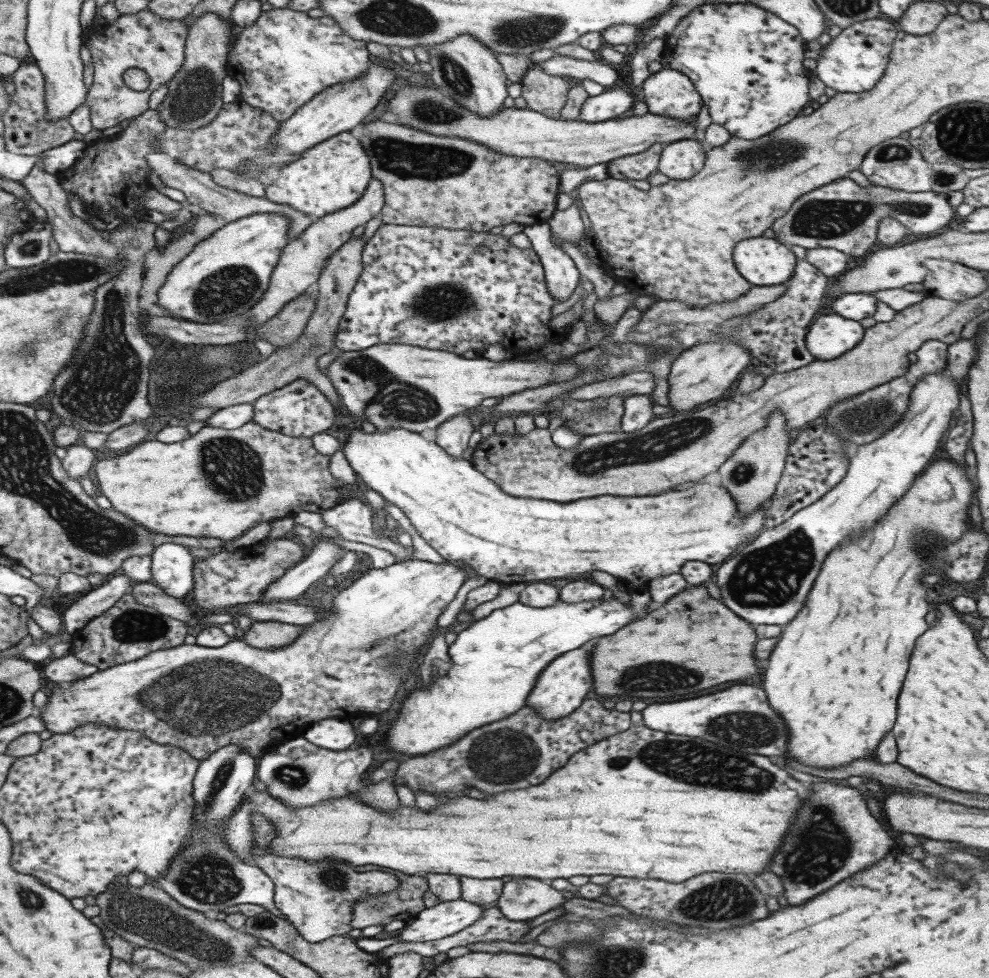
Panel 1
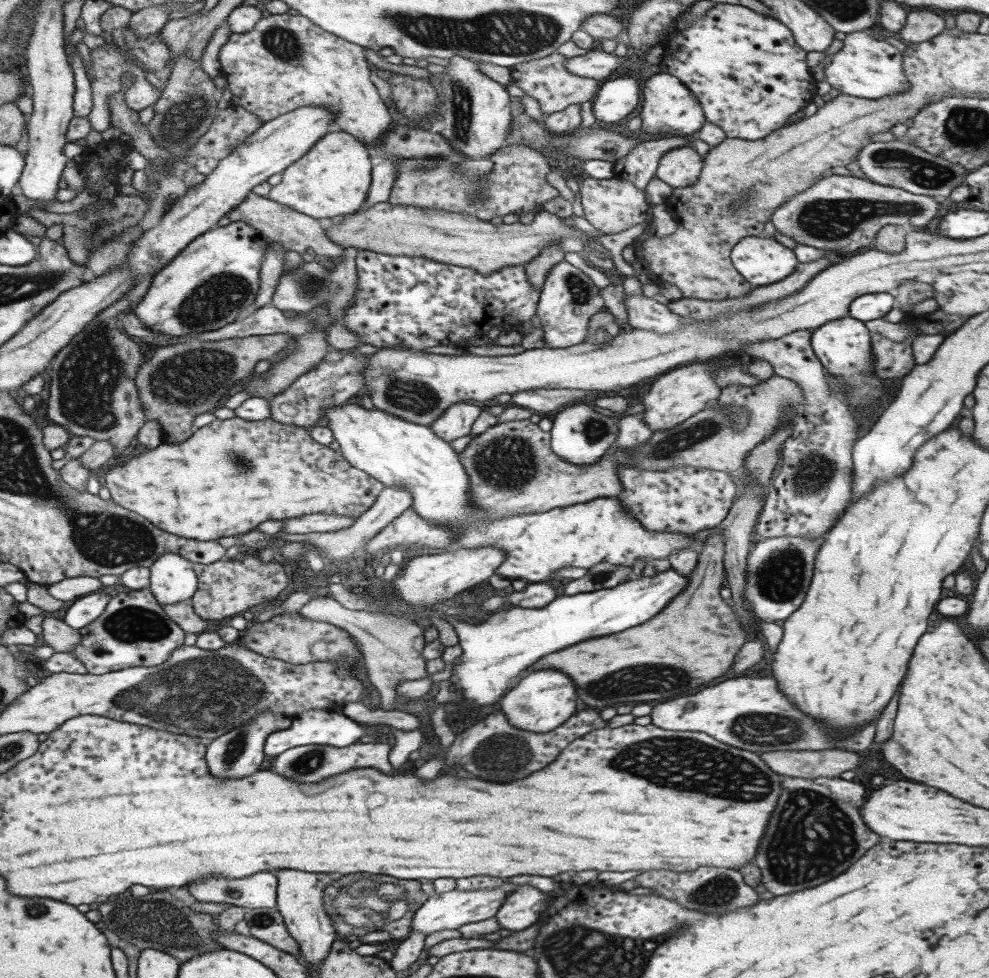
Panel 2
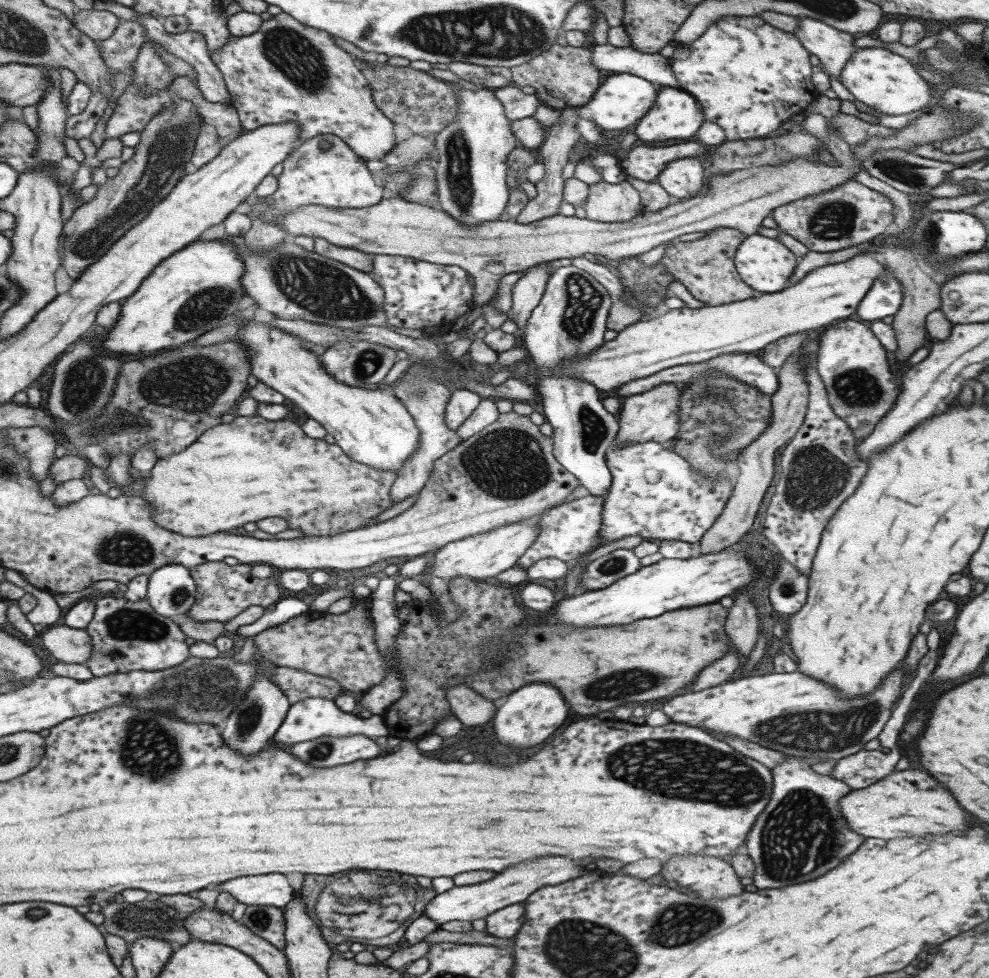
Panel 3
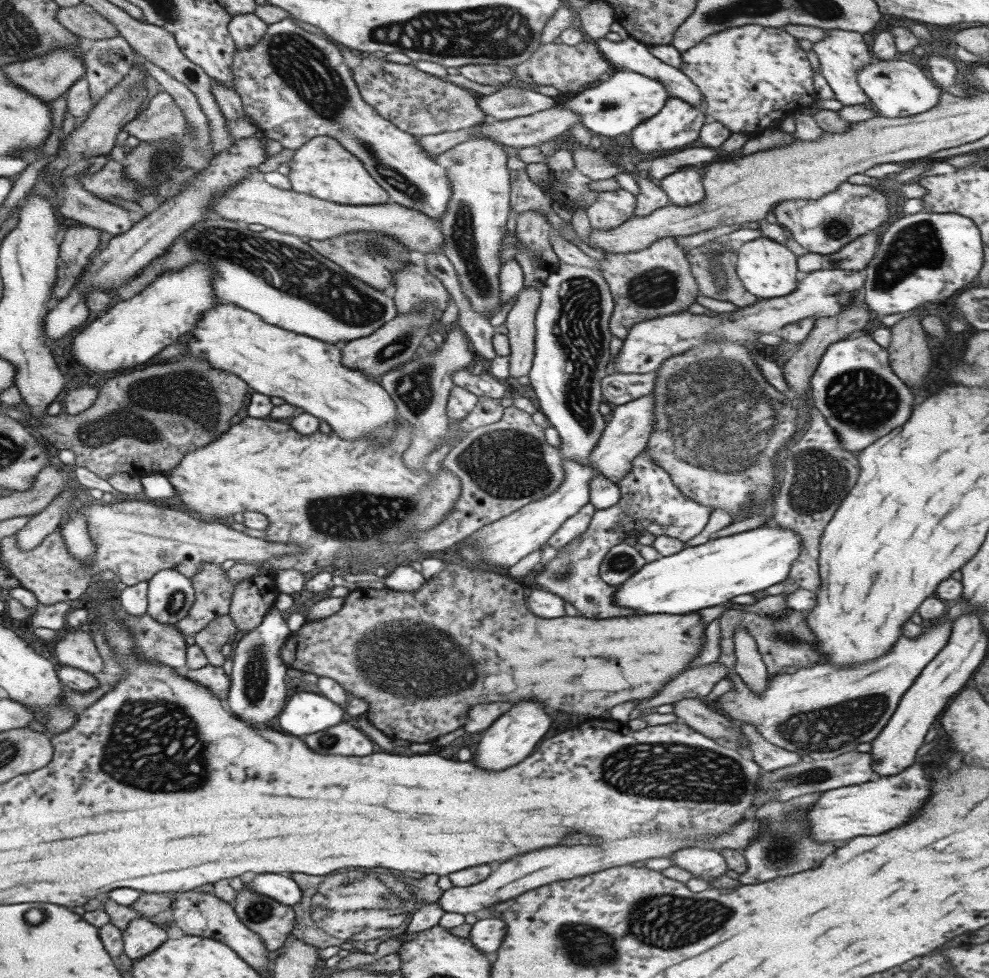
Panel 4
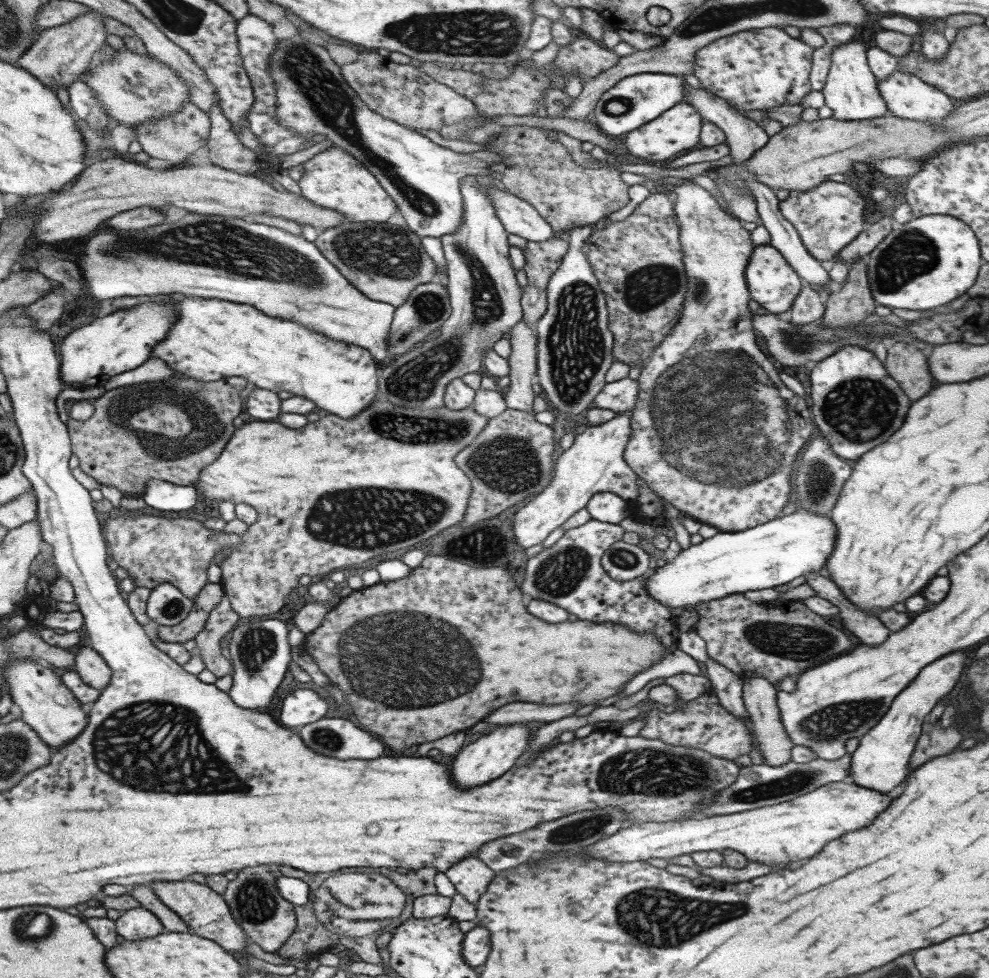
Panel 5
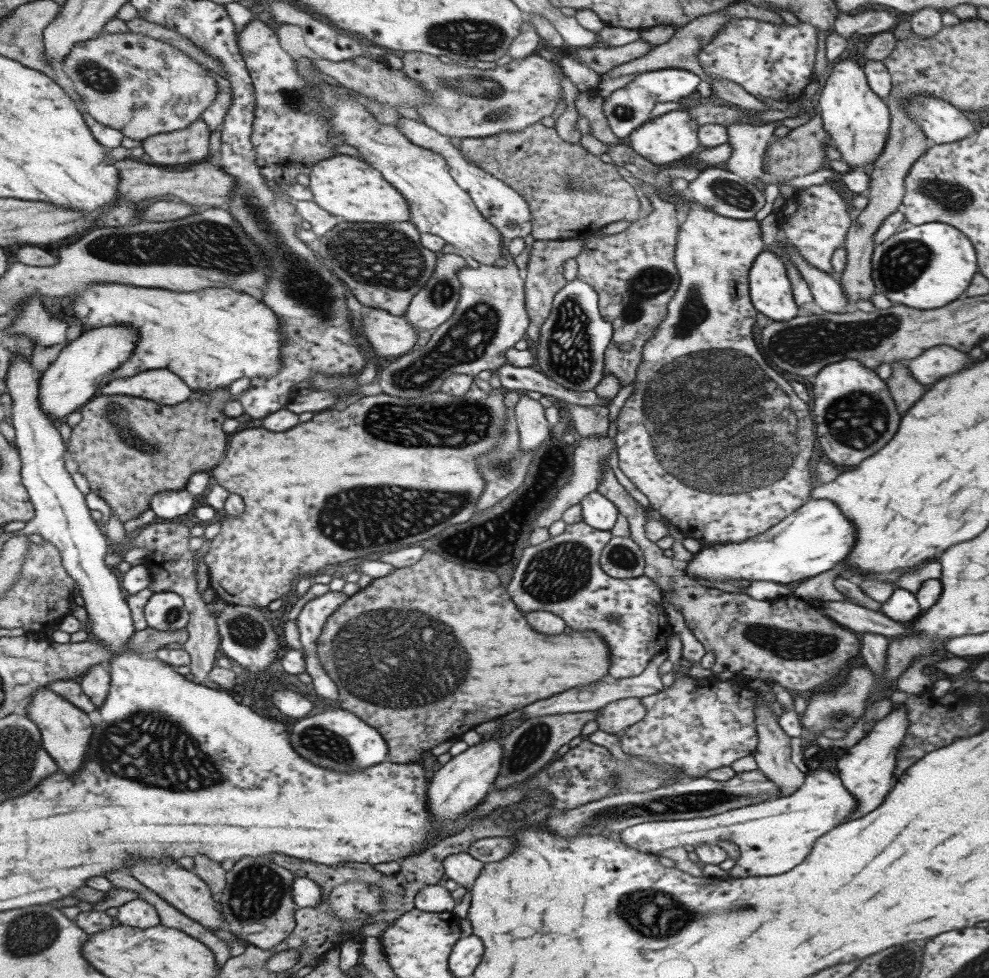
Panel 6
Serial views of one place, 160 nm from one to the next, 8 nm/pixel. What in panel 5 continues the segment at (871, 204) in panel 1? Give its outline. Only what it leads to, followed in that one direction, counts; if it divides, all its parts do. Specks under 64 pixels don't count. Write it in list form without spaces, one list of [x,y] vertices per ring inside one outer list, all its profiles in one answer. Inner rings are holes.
[[[831,180],[807,192],[789,191],[787,198],[778,202],[778,210],[783,219],[793,225],[806,252],[825,266],[862,232],[865,224],[865,200],[859,192],[847,184]]]

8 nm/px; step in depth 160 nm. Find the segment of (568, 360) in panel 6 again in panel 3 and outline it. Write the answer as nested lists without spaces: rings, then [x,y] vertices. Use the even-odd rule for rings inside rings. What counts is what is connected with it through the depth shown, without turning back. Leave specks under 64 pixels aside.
[[[573,265],[556,268],[549,276],[537,306],[533,308],[529,319],[523,329],[523,344],[528,352],[529,360],[536,368],[535,388],[541,400],[541,412],[552,428],[552,456],[571,473],[584,486],[590,495],[601,497],[601,493],[610,486],[611,475],[606,467],[604,456],[616,439],[618,422],[615,415],[603,409],[601,400],[597,395],[597,388],[590,382],[583,382],[572,378],[570,374],[560,374],[563,360],[573,357],[586,357],[592,353],[605,340],[607,332],[606,318],[613,300],[607,294],[605,287],[601,286],[590,274]]]

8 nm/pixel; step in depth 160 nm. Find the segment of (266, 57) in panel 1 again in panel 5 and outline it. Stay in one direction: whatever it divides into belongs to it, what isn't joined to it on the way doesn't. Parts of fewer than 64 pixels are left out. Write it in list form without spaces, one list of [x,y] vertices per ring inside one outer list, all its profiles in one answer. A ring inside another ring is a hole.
[[[301,33],[286,39],[278,39],[271,51],[266,70],[275,85],[274,115],[282,126],[290,128],[295,134],[323,134],[337,148],[355,157],[391,198],[407,228],[420,238],[441,238],[455,234],[455,229],[458,229],[463,218],[460,180],[466,174],[461,154],[441,147],[431,142],[425,135],[369,110],[345,82],[340,66],[329,57],[325,45],[319,43],[317,39],[309,41]]]

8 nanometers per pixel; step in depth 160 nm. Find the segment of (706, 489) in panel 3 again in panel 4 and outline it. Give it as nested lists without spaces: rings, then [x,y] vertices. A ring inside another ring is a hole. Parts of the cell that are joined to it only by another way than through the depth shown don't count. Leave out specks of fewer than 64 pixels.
[[[637,454],[630,462],[631,468],[616,482],[619,489],[617,502],[603,510],[595,510],[589,526],[583,534],[556,551],[556,555],[535,575],[535,582],[541,589],[572,604],[576,612],[590,619],[615,618],[629,615],[643,615],[643,612],[623,608],[612,602],[616,587],[602,581],[598,566],[605,553],[624,537],[648,531],[655,535],[664,534],[681,542],[697,536],[712,511],[684,497],[672,484],[666,470],[658,467],[647,454]]]

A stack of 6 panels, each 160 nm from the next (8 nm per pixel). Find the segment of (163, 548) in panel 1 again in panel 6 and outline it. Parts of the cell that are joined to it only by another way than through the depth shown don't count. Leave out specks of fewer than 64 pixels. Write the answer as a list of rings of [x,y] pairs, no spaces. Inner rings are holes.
[[[173,592],[152,593],[145,604],[146,626],[160,631],[182,629],[188,621],[182,598]]]

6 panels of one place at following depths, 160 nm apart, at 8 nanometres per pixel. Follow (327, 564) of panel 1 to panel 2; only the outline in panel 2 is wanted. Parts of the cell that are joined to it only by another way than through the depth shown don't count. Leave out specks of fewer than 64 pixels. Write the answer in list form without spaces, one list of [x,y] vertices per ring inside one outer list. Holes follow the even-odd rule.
[[[400,486],[384,487],[379,491],[379,494],[375,497],[375,500],[371,503],[371,506],[360,514],[348,526],[346,529],[341,529],[333,532],[310,532],[303,534],[289,534],[285,533],[278,537],[283,542],[308,542],[312,544],[314,548],[320,550],[322,558],[325,558],[325,562],[335,562],[345,560],[349,558],[353,552],[364,548],[364,546],[375,536],[381,528],[386,524],[389,524],[394,518],[397,518],[404,510],[407,510],[411,506],[412,496]]]

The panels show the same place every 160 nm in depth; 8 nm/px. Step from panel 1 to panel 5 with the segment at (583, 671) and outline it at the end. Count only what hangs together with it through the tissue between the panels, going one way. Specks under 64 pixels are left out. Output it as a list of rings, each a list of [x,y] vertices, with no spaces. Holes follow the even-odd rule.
[[[525,723],[494,726],[484,733],[481,737],[462,746],[453,756],[453,766],[449,768],[451,778],[455,780],[457,786],[461,788],[473,788],[479,784],[485,784],[493,778],[499,778],[503,772],[507,772],[517,756],[525,750],[529,740],[529,726]]]

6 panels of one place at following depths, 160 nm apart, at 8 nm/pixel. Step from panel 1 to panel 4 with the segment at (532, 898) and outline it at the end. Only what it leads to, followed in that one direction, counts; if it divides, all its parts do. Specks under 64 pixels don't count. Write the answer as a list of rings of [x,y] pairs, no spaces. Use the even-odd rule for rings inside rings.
[[[497,917],[485,918],[476,921],[469,930],[471,944],[482,953],[495,956],[495,950],[505,935],[504,922]]]

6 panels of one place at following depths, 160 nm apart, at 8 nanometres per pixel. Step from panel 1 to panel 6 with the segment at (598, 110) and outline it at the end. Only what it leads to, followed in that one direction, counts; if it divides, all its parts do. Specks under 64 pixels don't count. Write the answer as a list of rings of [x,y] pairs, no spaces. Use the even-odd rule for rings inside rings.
[[[663,69],[634,75],[622,88],[613,90],[602,101],[602,112],[605,115],[610,131],[617,138],[625,141],[626,136],[649,118],[649,112],[656,102],[678,102],[695,91],[700,78],[689,70]]]

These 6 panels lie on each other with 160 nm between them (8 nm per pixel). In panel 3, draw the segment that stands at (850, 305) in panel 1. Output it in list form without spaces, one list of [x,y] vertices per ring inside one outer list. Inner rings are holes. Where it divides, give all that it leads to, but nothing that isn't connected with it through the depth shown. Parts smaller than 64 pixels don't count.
[[[884,267],[884,274],[874,278],[871,288],[863,295],[855,310],[857,320],[879,321],[893,316],[899,310],[902,301],[902,286]]]

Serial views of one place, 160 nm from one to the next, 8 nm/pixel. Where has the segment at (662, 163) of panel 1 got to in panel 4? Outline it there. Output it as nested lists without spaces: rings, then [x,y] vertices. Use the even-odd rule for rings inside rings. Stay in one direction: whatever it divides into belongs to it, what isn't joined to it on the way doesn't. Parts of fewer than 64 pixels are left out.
[[[682,166],[674,174],[659,180],[660,190],[666,194],[673,206],[693,206],[703,201],[702,170],[696,166]]]

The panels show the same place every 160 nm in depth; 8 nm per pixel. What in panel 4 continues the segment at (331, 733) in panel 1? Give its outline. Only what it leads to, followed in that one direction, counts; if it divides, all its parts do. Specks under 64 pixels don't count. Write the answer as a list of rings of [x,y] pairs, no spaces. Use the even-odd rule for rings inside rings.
[[[310,689],[293,694],[285,702],[273,726],[283,734],[302,737],[343,723],[343,713],[342,706]]]

